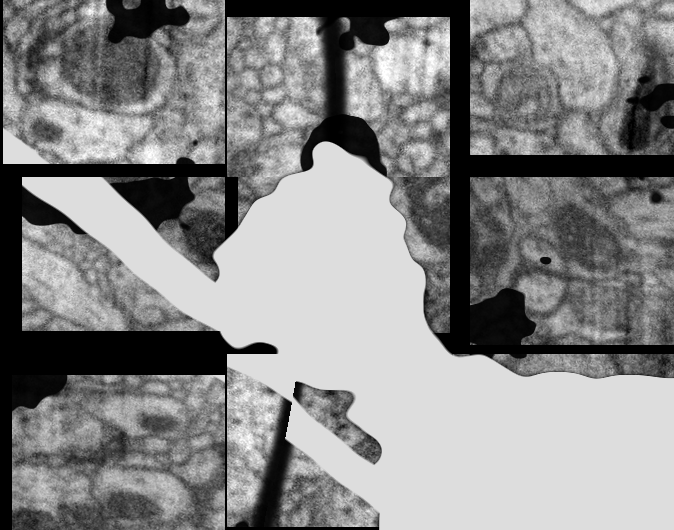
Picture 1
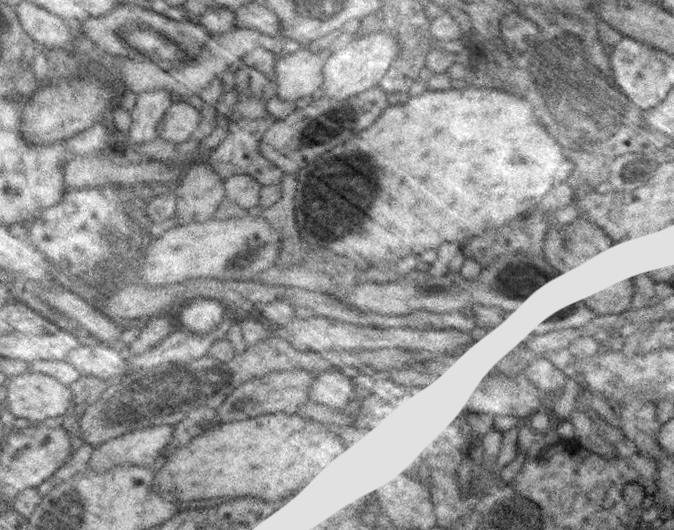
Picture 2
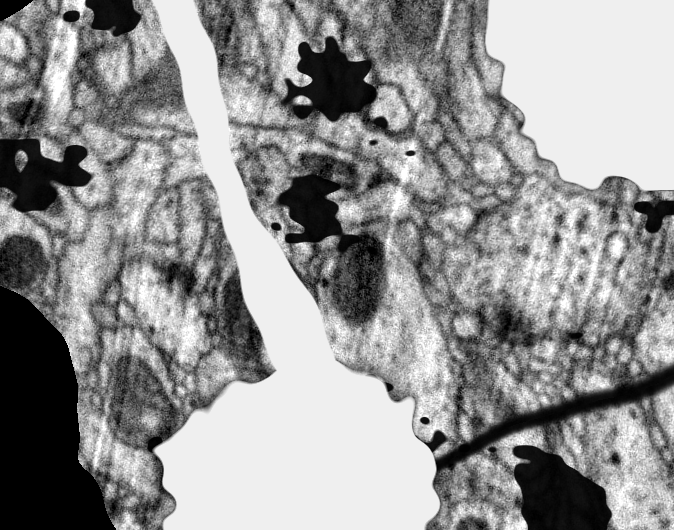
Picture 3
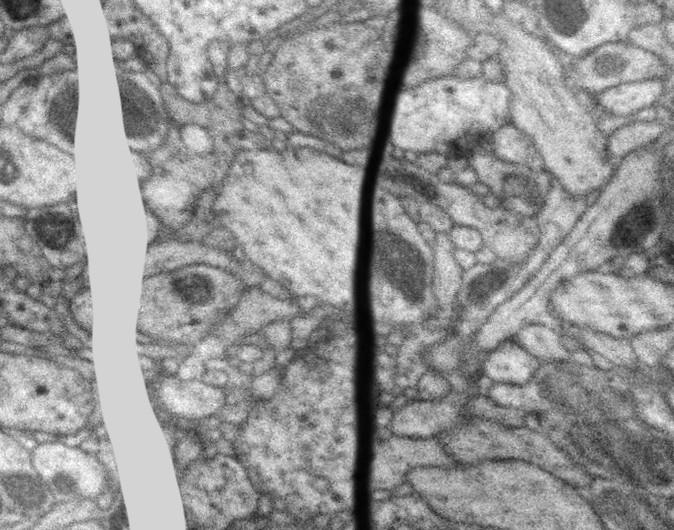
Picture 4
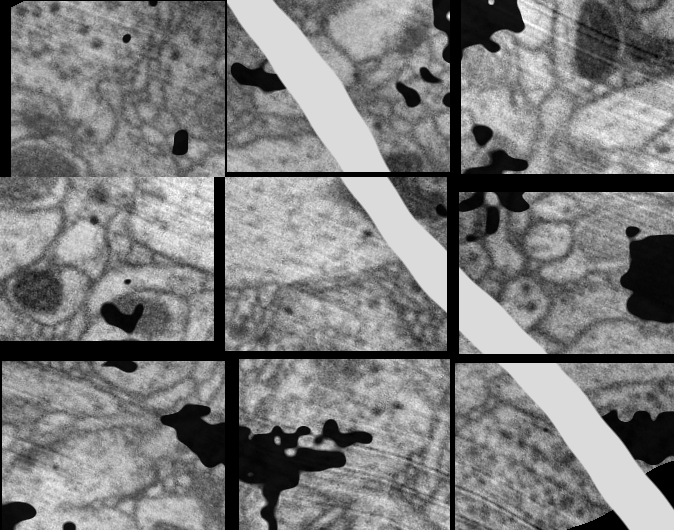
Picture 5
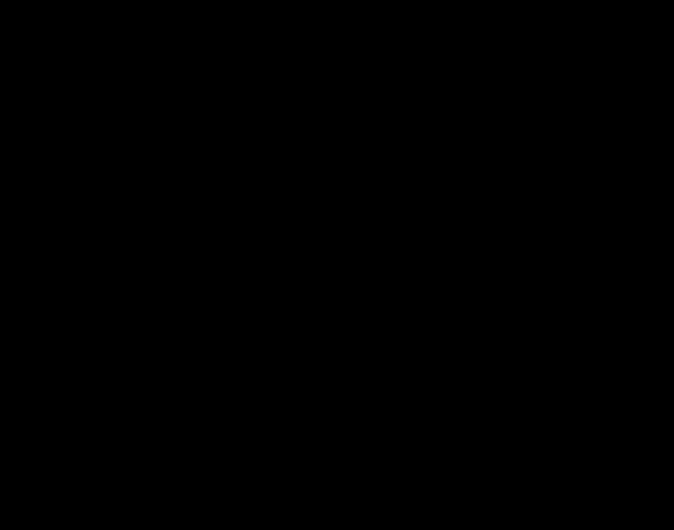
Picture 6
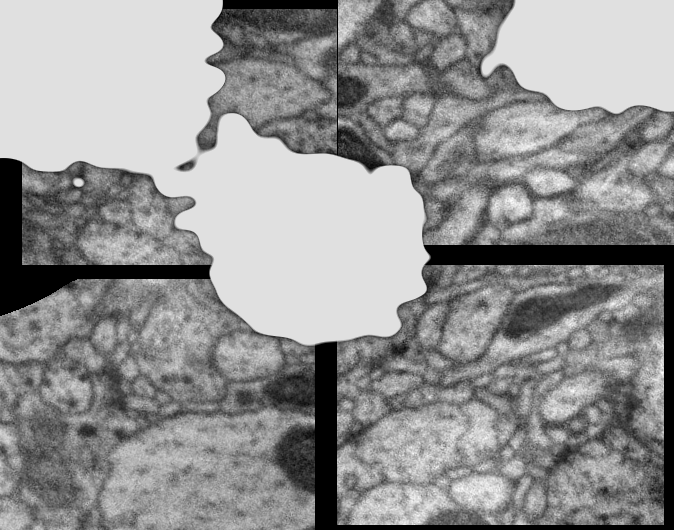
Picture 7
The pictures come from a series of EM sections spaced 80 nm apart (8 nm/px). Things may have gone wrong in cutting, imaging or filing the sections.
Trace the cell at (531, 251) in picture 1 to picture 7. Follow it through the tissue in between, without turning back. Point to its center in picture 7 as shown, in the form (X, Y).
(542, 184)

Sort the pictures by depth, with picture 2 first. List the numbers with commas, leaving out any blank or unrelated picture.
2, 7, 3, 4, 5, 1

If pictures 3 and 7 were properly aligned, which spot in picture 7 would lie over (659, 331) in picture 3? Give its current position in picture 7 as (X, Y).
(613, 467)

